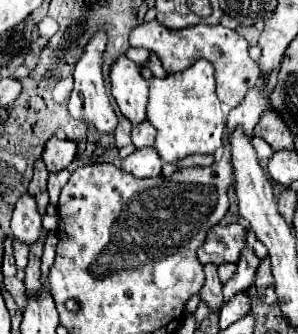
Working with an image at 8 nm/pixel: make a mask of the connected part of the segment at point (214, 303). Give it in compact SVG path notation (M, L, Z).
M204 264L206 282L204 282L200 294L202 294L202 300L204 300L214 312L220 312L220 308L222 308L222 282L220 282L216 270L218 270L216 264Z

